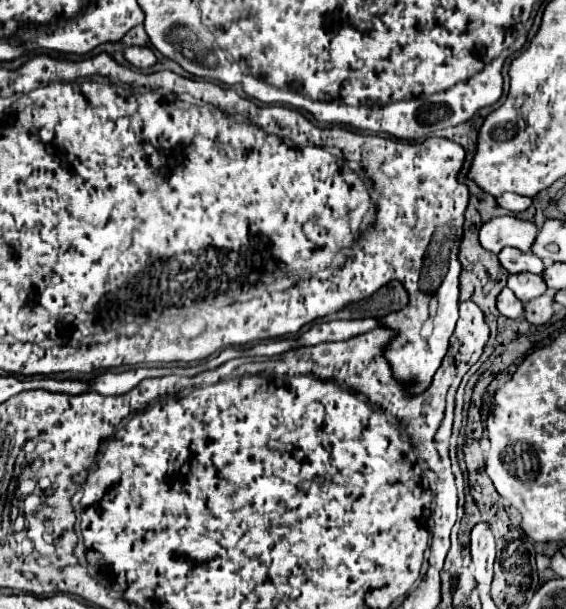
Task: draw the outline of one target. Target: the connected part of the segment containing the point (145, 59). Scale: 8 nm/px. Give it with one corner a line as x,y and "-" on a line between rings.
133,46
133,48
125,48
123,52
125,60
139,70
147,70
155,64
155,54
151,48
143,48
143,46

